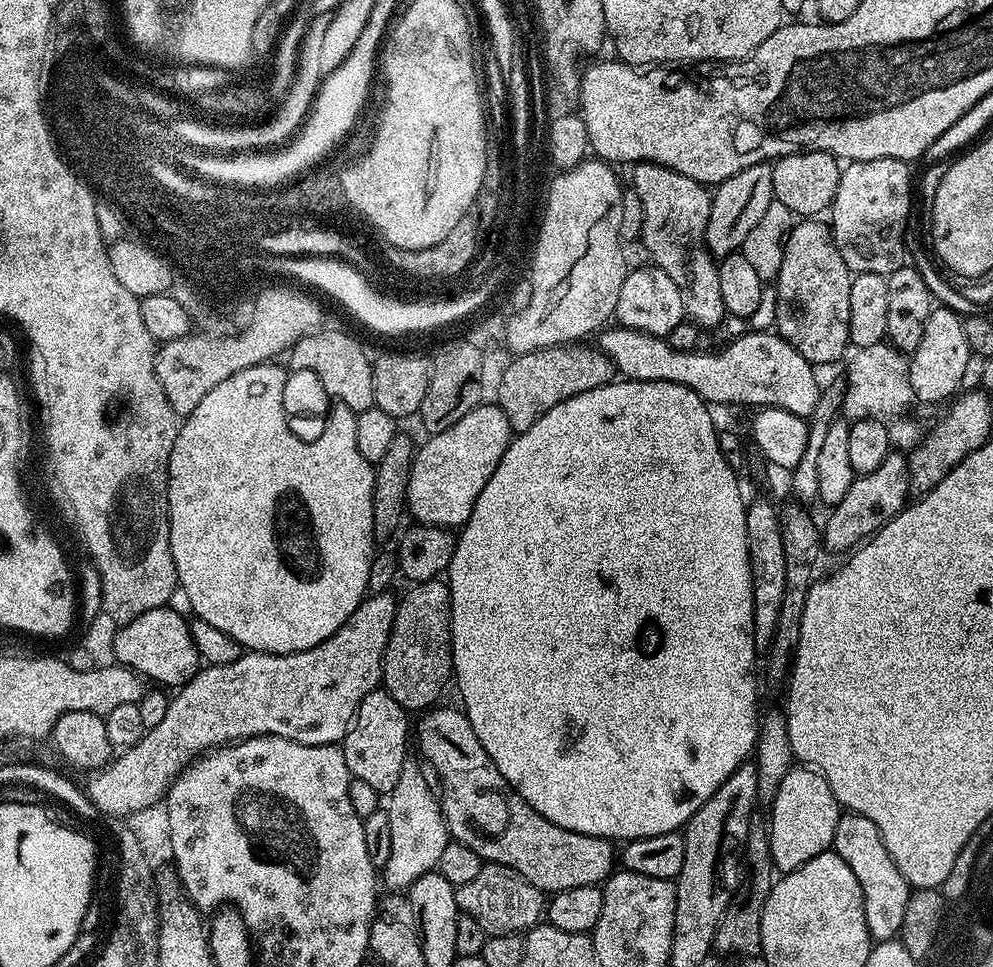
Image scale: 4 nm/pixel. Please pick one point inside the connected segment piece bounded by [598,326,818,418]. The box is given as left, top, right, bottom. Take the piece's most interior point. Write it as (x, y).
(761, 368)

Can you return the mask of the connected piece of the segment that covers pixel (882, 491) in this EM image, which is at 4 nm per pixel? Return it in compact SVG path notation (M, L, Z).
M900 450L889 451L888 456L882 458L882 466L878 466L878 470L870 470L870 474L865 476L857 476L850 490L846 490L846 498L842 498L842 502L835 504L829 511L832 513L829 514L828 521L822 524L823 547L847 553L863 544L904 509L909 499L908 492L910 493L908 456Z

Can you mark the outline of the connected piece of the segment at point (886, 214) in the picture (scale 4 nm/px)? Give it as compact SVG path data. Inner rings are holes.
M894 158L853 160L843 165L838 194L830 209L830 227L838 254L842 254L842 262L846 262L849 272L888 277L894 270L905 267L904 223L912 212L912 172L908 168L911 168L909 161Z

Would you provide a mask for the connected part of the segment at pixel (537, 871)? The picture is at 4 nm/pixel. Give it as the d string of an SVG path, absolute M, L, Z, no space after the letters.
M440 707L423 715L418 726L418 748L440 778L438 799L451 839L470 846L487 863L510 866L545 894L574 886L603 885L618 864L613 841L571 832L542 818L498 774L498 766L482 750L468 715L459 707Z

